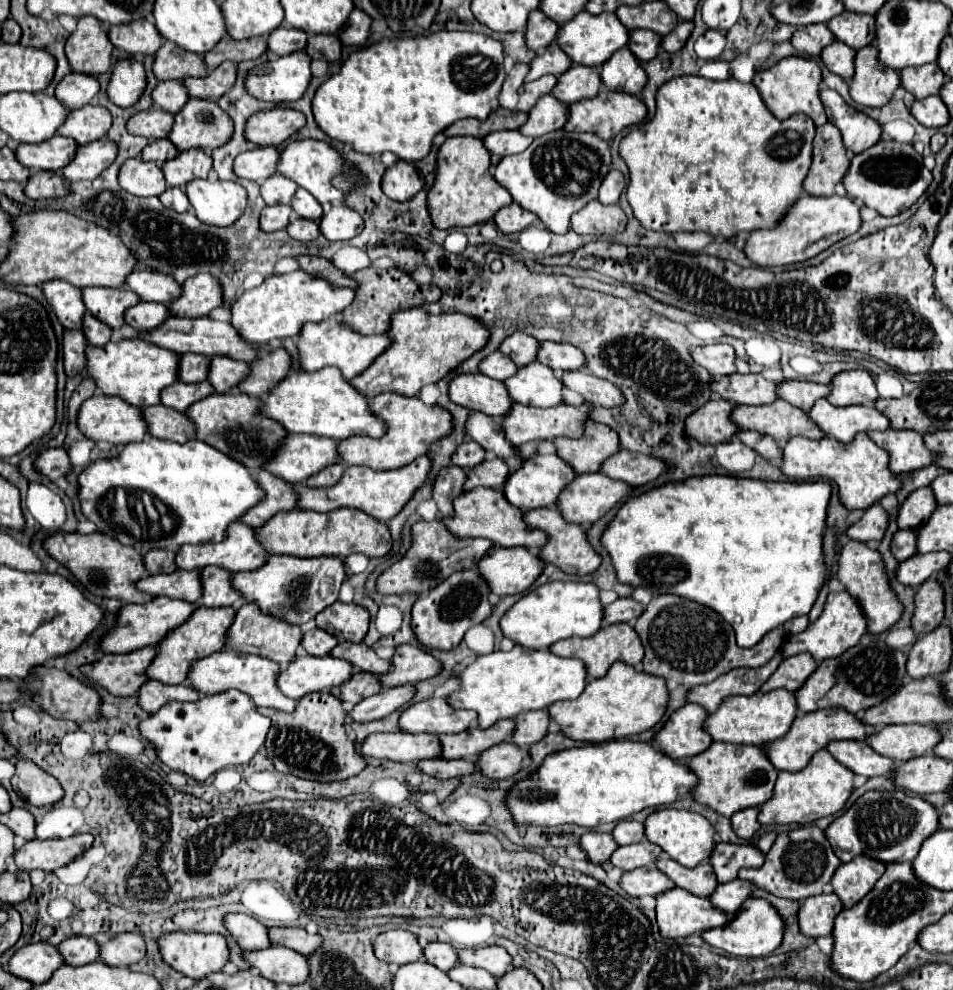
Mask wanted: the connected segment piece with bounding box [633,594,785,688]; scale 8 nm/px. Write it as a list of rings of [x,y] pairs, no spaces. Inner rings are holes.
[[[661,594],[653,598],[645,606],[645,612],[635,620],[633,628],[645,648],[643,672],[665,680],[675,680],[687,688],[707,684],[733,668],[765,666],[777,654],[785,636],[783,628],[775,628],[761,638],[759,646],[739,648],[735,644],[731,624],[727,624],[717,612],[673,594]]]

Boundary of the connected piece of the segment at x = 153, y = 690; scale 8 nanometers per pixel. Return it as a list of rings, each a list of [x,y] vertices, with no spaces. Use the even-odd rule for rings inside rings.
[[[147,680],[139,692],[137,692],[137,704],[145,710],[145,712],[155,712],[159,710],[159,706],[163,706],[169,700],[195,700],[199,698],[199,692],[195,688],[191,688],[187,682],[183,684],[161,684],[157,680]]]

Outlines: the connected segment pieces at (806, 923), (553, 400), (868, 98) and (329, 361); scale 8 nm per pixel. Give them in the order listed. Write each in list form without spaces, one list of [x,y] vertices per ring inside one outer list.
[[[819,894],[807,898],[797,912],[801,934],[811,938],[829,936],[833,930],[833,918],[841,908],[843,906],[835,894]]]
[[[539,362],[521,366],[511,378],[503,380],[503,384],[511,400],[523,406],[549,408],[561,402],[563,384],[559,382],[559,378],[553,374],[551,368]]]
[[[867,46],[857,50],[855,56],[855,76],[851,82],[851,98],[857,104],[881,108],[901,86],[901,74],[893,68],[883,66],[877,60],[877,48]]]
[[[329,318],[323,322],[307,322],[303,324],[297,340],[299,350],[299,366],[303,370],[319,370],[325,366],[337,366],[345,380],[351,380],[353,376],[361,374],[385,348],[389,346],[389,338],[385,334],[381,336],[361,336],[347,326],[341,324],[339,318]]]

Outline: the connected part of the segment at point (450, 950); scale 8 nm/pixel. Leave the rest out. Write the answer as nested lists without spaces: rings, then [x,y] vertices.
[[[431,942],[423,948],[425,952],[425,960],[431,962],[433,966],[437,966],[439,970],[447,972],[453,970],[459,964],[459,956],[457,950],[451,944],[439,944],[439,942]]]

